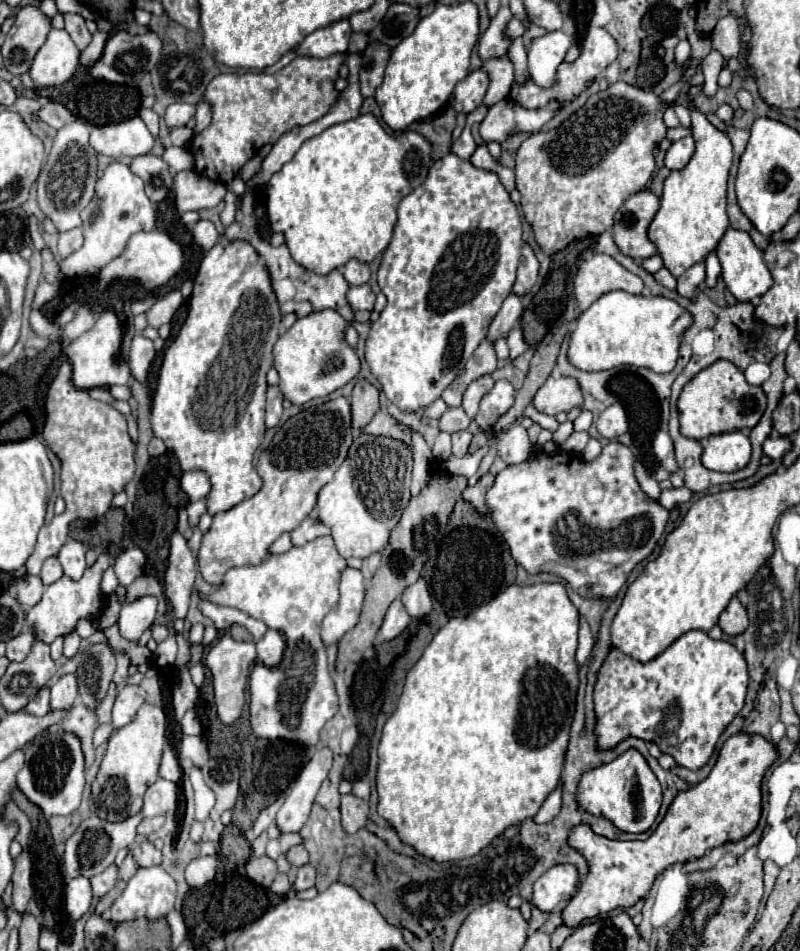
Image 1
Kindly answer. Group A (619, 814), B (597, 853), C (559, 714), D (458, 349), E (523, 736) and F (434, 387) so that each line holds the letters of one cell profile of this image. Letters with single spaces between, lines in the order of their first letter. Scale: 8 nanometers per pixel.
A
B
C E
D F

